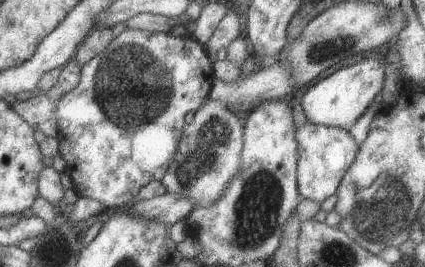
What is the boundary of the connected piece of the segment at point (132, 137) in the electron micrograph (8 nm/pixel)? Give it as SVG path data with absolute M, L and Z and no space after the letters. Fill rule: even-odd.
M124 29L118 36L114 37L101 53L96 54L86 64L80 68L79 81L73 89L63 94L55 102L55 115L57 124L57 140L59 141L58 152L65 160L65 173L72 180L72 188L80 197L99 200L107 211L122 208L128 200L132 200L137 192L150 181L159 180L166 172L168 165L174 156L177 146L182 136L184 128L184 114L186 112L196 112L200 105L208 99L211 84L216 78L212 70L212 61L208 58L204 46L198 41L190 38L185 32L161 33L158 31L145 31L140 29Z

